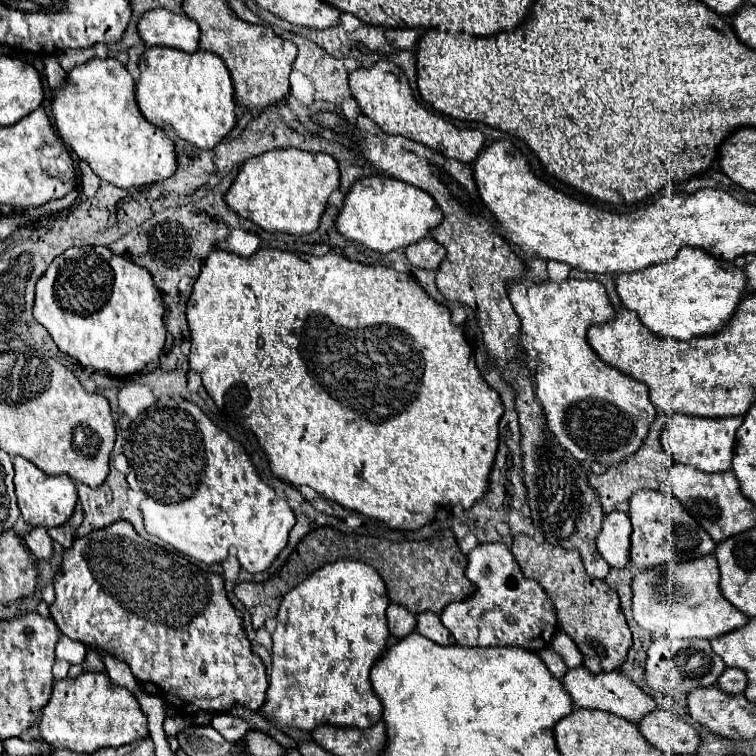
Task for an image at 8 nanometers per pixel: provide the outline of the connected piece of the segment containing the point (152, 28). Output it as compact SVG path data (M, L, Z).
M153 9L139 19L139 35L145 45L163 45L193 53L199 49L199 25L187 15Z

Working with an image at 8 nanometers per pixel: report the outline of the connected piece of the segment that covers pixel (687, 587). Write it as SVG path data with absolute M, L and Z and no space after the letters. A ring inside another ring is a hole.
M707 555L695 559L691 563L665 563L661 567L649 567L649 571L633 571L631 579L631 609L633 619L639 627L647 629L653 637L699 637L699 639L713 639L723 633L735 631L743 627L749 617L737 611L719 591L719 567L715 555Z

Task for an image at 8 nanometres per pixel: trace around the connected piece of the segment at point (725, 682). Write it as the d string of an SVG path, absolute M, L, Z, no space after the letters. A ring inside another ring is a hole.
M727 667L721 675L721 679L717 681L717 685L725 691L725 693L731 693L731 695L737 695L737 693L743 693L745 687L747 687L747 679L745 679L745 671L737 669L737 667Z

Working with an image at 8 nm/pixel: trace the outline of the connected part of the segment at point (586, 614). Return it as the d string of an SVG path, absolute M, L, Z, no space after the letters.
M515 535L513 537L513 547L511 547L521 571L525 577L529 579L537 579L541 583L541 587L545 589L545 593L551 597L555 609L557 609L557 615L559 615L559 627L577 643L579 651L585 655L585 667L589 671L595 671L595 673L603 673L603 671L613 671L613 669L619 669L625 659L627 659L627 651L631 647L631 631L625 623L625 617L621 613L621 607L619 607L619 597L617 593L601 579L595 579L591 575L587 575L583 563L581 563L581 557L579 557L579 551L577 549L561 549L561 547L555 547L555 545L549 545L549 543L535 543L529 535Z

